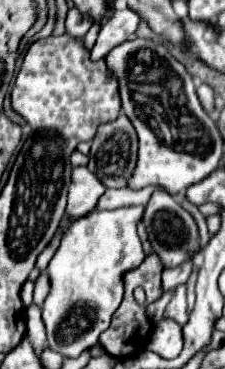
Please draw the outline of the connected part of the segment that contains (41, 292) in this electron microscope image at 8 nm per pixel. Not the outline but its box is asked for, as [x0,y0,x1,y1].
[32,271,50,305]

